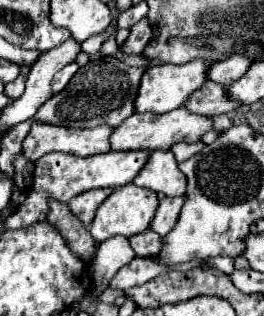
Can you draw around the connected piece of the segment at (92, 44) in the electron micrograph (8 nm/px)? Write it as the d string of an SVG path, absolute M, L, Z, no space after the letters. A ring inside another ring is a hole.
M112 19L111 24L108 26L108 28L107 28L107 30L105 30L105 32L103 32L97 36L92 36L91 38L82 42L81 51L86 52L89 55L99 53L103 42L113 33L112 24L114 24L114 23L115 23L115 20Z

